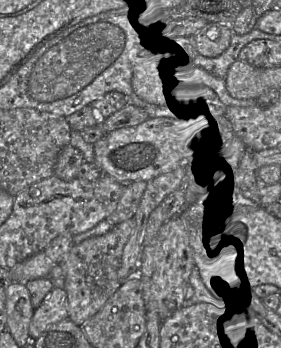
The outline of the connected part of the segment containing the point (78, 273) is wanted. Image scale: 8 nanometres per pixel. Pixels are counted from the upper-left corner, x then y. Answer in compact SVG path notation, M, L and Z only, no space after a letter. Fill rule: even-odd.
M134 219L120 223L102 236L92 237L73 245L59 263L65 274L64 289L67 294L68 318L76 325L82 327L96 315L123 284L118 278L118 270L124 247L134 228Z

